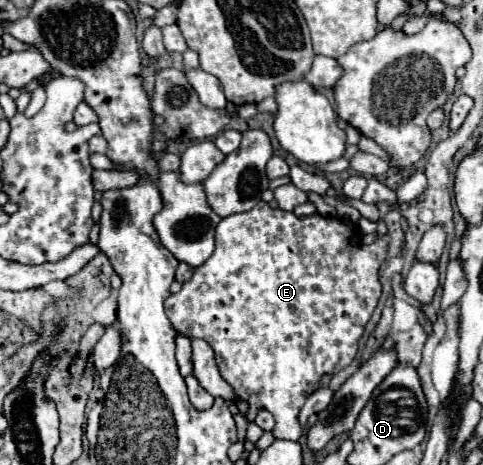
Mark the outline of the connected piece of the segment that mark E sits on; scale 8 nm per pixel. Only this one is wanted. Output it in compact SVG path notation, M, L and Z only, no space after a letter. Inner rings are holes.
M259 200L251 210L243 212L243 214L231 214L227 218L223 218L217 224L215 230L215 252L213 256L199 268L195 268L191 280L187 280L183 284L183 288L177 294L171 294L165 300L165 312L173 324L173 328L179 334L185 334L189 338L201 338L205 340L213 349L217 368L223 376L223 380L235 390L235 396L243 402L249 404L249 410L245 414L247 422L253 422L259 410L269 410L275 418L275 426L273 435L276 439L291 440L298 442L301 438L301 426L299 426L298 414L303 406L303 402L307 400L309 394L313 394L321 384L319 380L325 374L337 374L339 370L343 370L345 366L349 366L353 362L353 358L357 356L359 350L359 340L363 336L365 324L369 322L379 298L381 298L381 282L379 282L379 268L385 262L387 256L387 238L379 236L373 244L361 244L363 234L359 232L359 228L355 228L351 222L341 220L341 218L325 218L321 214L313 214L313 216L295 216L293 212L285 212L285 210L273 210L269 208L267 202Z

